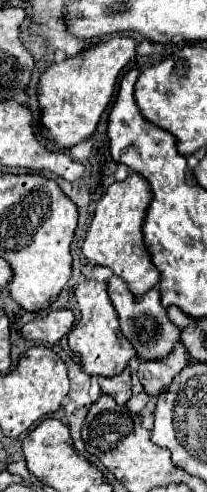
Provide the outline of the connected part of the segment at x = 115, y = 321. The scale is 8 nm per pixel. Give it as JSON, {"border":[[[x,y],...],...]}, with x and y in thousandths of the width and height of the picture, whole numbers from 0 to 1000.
{"border":[[[415,569],[357,589],[357,598],[386,626],[386,654],[329,679],[329,699],[348,715],[386,728],[406,756],[435,764],[589,760],[628,728],[657,724],[657,711],[638,707],[638,699],[580,699],[580,646],[541,622],[541,610],[522,606],[522,577]]]}

